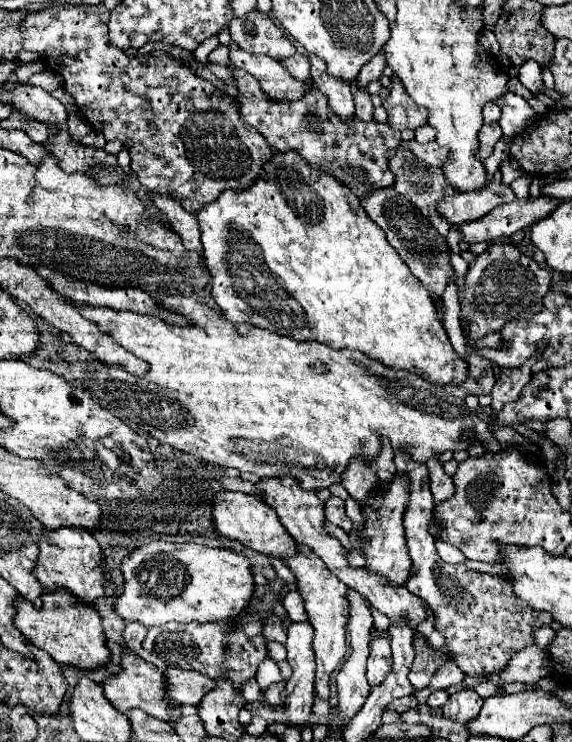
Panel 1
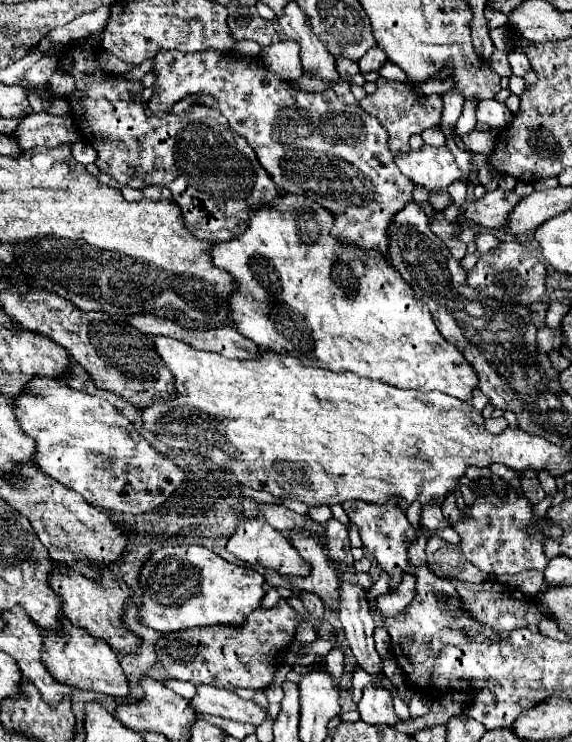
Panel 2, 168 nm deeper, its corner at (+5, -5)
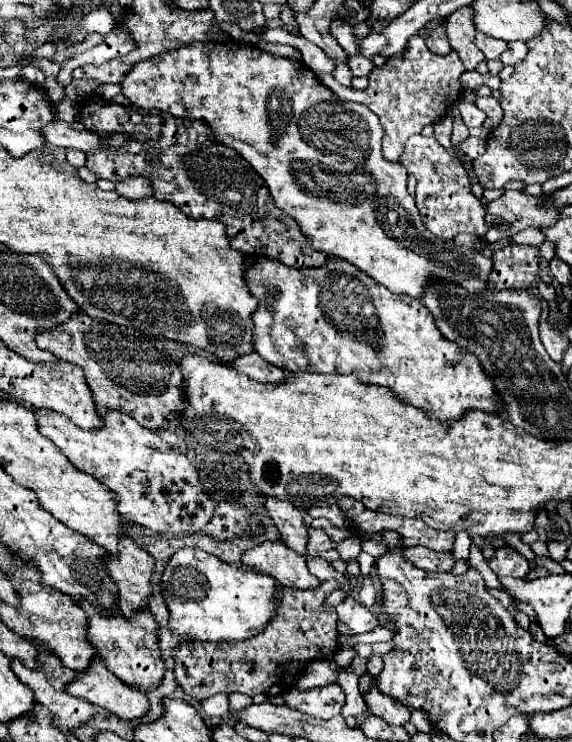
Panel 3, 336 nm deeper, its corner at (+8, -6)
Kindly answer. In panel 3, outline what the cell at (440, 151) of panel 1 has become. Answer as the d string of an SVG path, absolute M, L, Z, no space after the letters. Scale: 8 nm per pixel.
M422 134L410 136L406 140L404 152L400 154L398 162L418 180L416 204L418 204L422 222L426 224L426 228L430 228L430 232L434 232L434 236L452 240L460 232L470 232L478 236L484 236L488 232L488 226L484 222L486 208L478 198L476 198L476 206L472 206L474 194L470 190L470 178L464 166L460 164L460 160L448 154L446 148L442 148L434 138L426 138Z

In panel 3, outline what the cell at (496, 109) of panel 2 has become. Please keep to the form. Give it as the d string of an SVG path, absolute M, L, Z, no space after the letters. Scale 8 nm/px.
M460 100L458 102L458 110L460 110L460 118L468 128L478 128L482 126L482 122L486 120L486 114L482 110L478 110L474 104Z

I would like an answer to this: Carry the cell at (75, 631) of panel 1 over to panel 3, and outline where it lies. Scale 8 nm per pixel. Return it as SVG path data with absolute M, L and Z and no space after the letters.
M100 658L86 672L80 672L66 690L76 698L106 708L120 720L144 718L148 714L148 698L134 692L134 688L126 688Z

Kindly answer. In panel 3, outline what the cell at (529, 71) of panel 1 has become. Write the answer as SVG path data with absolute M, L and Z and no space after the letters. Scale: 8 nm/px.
M508 42L508 48L500 54L500 60L504 64L514 66L514 64L518 64L526 58L526 52L528 52L528 48L526 48L524 42Z

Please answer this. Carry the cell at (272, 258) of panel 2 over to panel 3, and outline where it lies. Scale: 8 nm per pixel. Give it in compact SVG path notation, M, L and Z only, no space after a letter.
M256 258L254 260L254 268L250 268L246 272L246 282L248 288L252 292L252 296L258 300L258 310L252 314L252 322L254 322L254 350L268 362L274 364L282 370L286 370L288 374L302 374L302 372L316 372L316 374L356 374L358 380L362 384L374 384L374 386L384 386L388 388L400 402L416 406L420 410L426 412L426 416L440 420L440 422L454 422L460 420L468 410L480 410L486 414L496 414L500 410L500 398L498 392L494 388L494 384L490 382L490 376L486 376L486 372L482 370L482 364L478 360L476 354L472 354L466 348L460 348L458 344L452 344L450 340L446 340L442 336L442 332L438 332L438 326L434 322L434 316L430 314L430 310L426 306L420 304L420 300L410 300L408 296L394 296L388 288L384 288L382 284L376 284L370 276L366 276L364 272L356 270L350 262L344 262L340 258L332 258L330 264L322 266L322 268L286 268L284 264L278 264L278 260L264 260L264 258Z

